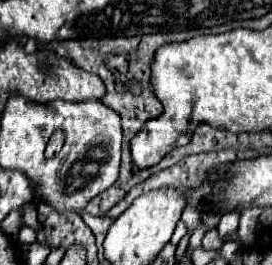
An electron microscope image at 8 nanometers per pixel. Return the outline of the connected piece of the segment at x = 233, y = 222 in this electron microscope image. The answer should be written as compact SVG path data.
M240 209L225 211L223 213L223 216L220 218L220 222L217 226L217 231L221 239L234 234L238 230L240 214Z

